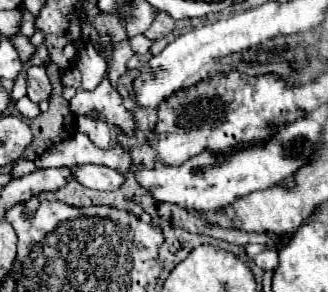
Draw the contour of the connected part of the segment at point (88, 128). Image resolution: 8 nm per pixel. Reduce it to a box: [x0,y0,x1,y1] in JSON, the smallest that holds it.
[76,114,112,148]

